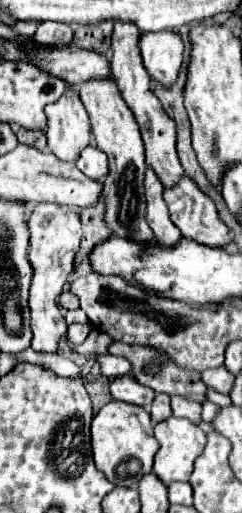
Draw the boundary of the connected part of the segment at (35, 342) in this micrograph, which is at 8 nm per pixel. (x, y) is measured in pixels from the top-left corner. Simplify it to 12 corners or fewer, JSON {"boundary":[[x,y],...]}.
{"boundary":[[36,204],[28,260],[32,350],[66,334],[58,296],[82,238],[80,216]]}

